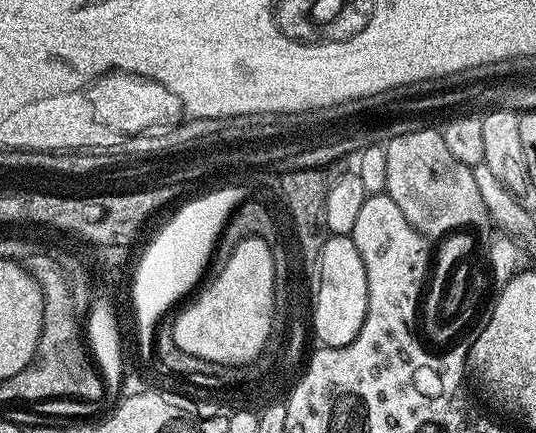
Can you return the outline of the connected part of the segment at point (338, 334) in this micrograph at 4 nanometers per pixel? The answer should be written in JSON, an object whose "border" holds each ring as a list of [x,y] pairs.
{"border":[[[327,236],[319,253],[318,275],[320,285],[316,292],[316,325],[312,329],[313,336],[318,336],[323,346],[344,347],[356,339],[368,311],[368,275],[364,275],[364,259],[360,259],[360,251],[356,251],[356,243],[351,237]]]}

